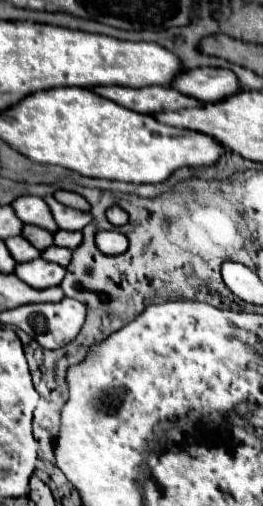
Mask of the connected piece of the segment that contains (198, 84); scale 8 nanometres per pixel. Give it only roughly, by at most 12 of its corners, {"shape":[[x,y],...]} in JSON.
{"shape":[[194,68],[174,88],[202,102],[222,102],[242,90],[226,68]]}

